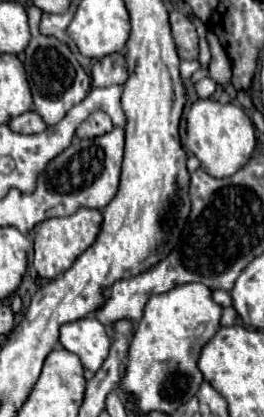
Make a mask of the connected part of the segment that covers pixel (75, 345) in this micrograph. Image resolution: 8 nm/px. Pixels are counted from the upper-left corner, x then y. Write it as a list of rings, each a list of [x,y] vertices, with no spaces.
[[[80,318],[60,328],[60,344],[76,354],[84,368],[96,372],[110,350],[104,326],[96,318]]]

